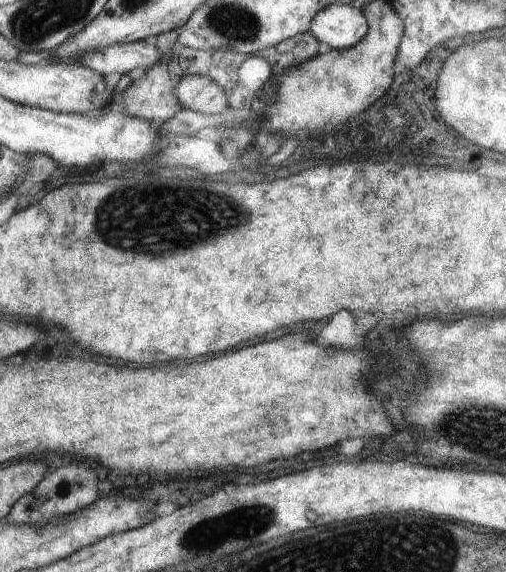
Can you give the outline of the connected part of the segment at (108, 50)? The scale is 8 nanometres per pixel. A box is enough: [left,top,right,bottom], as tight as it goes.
[77,40,159,78]

